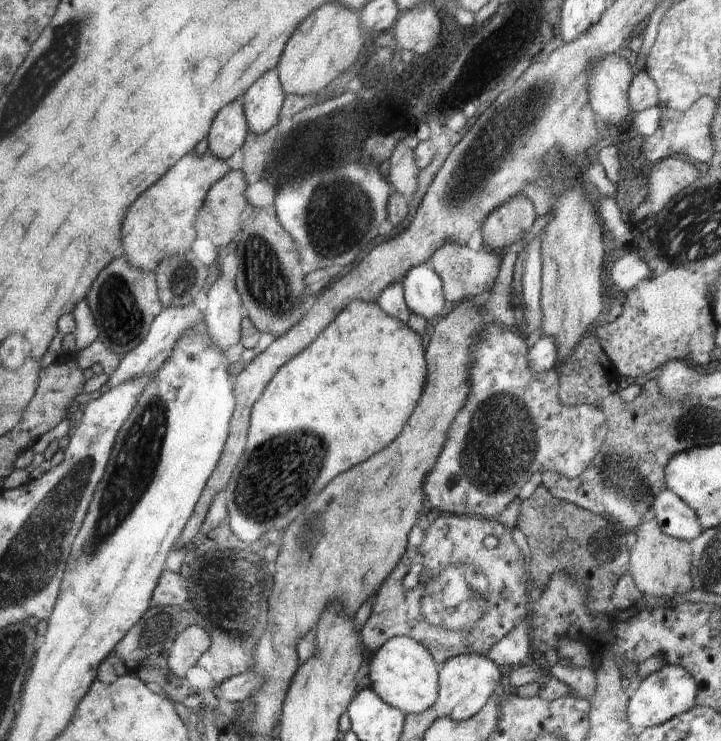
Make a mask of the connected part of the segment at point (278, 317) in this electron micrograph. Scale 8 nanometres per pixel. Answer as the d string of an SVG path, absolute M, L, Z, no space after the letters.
M273 206L254 207L248 227L236 237L238 254L238 274L235 285L243 300L245 315L252 320L261 332L270 332L274 336L284 336L298 322L298 314L304 316L306 310L316 302L317 296L306 296L304 288L305 271L301 266L301 256L296 242L279 220Z

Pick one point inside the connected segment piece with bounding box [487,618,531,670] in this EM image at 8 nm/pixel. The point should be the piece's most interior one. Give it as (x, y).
(514, 650)

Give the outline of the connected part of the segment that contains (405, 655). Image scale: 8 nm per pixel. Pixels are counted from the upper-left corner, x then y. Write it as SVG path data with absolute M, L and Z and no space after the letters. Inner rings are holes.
M395 637L379 649L370 664L371 690L389 706L408 714L422 714L439 700L439 665L422 643L409 637Z

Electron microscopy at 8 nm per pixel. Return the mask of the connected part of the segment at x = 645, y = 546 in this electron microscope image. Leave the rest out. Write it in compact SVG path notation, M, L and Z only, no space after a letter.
M652 516L644 520L644 525L640 526L636 534L638 540L632 548L630 570L642 597L648 600L657 598L672 600L676 595L688 592L692 588L692 578L690 578L692 550L688 546L688 541L671 538Z

